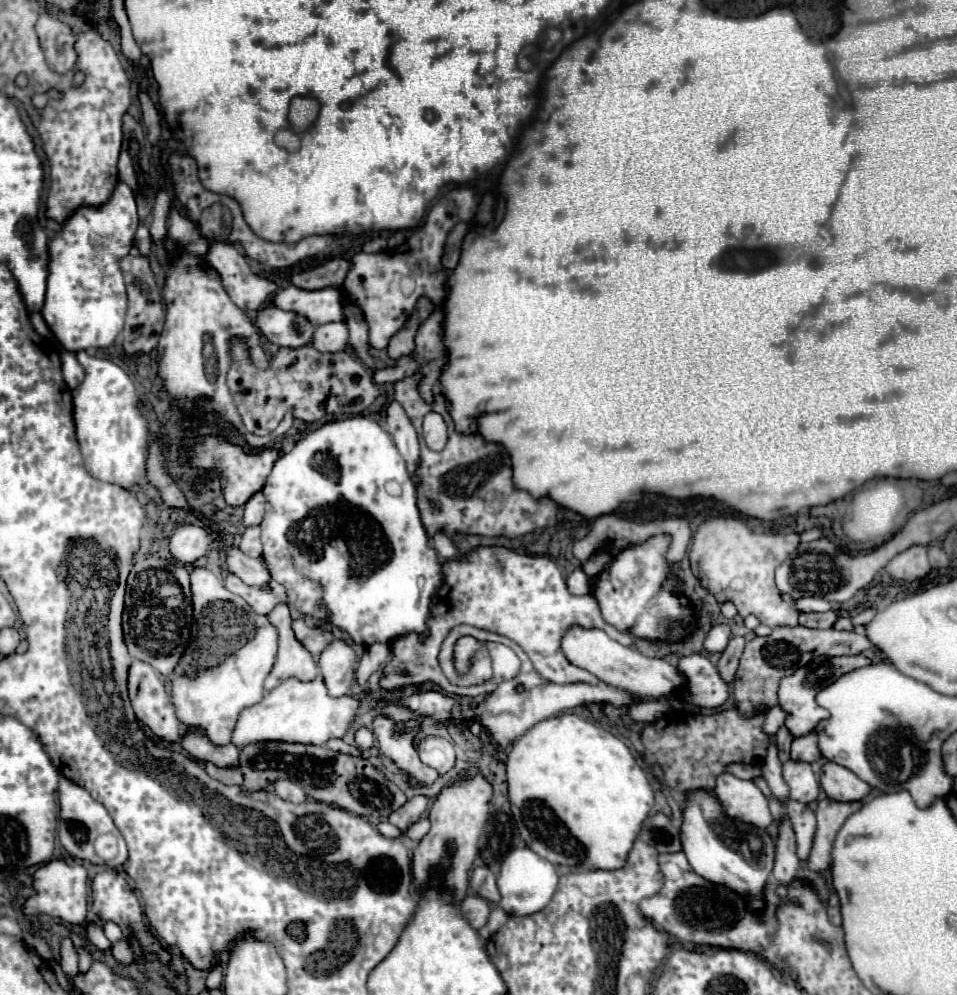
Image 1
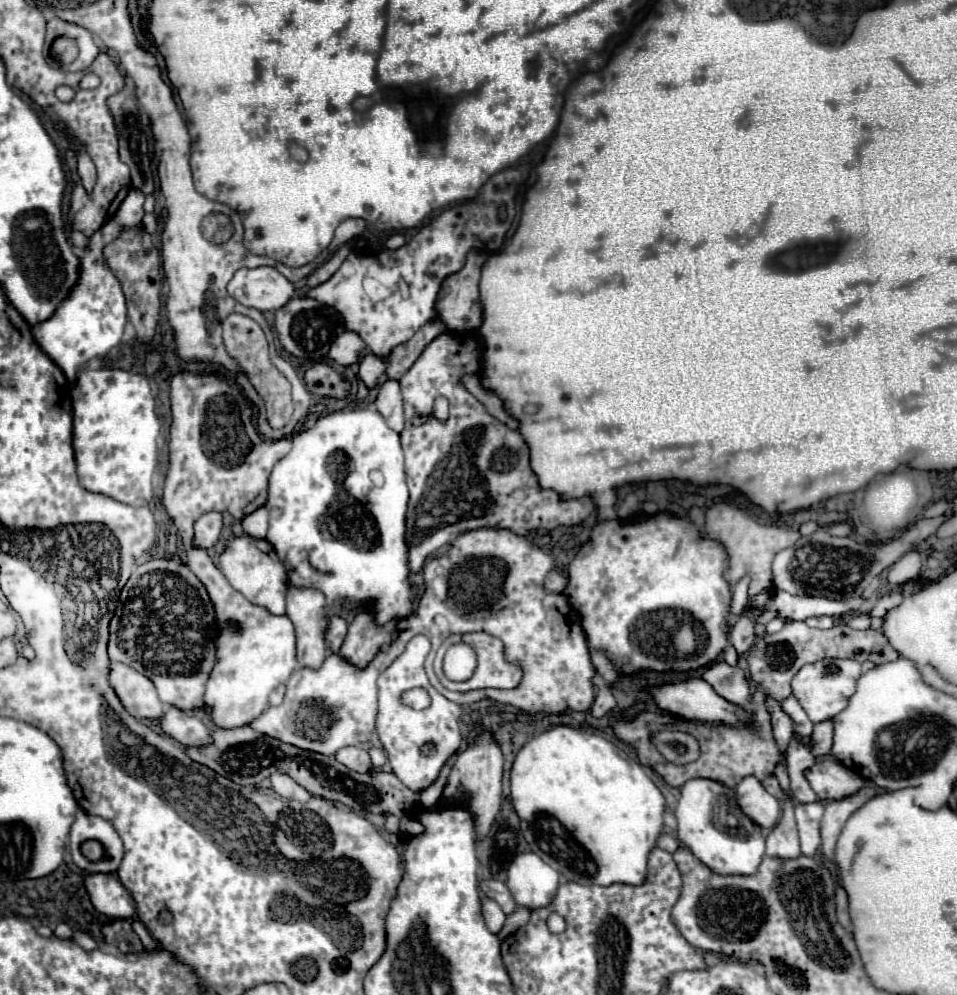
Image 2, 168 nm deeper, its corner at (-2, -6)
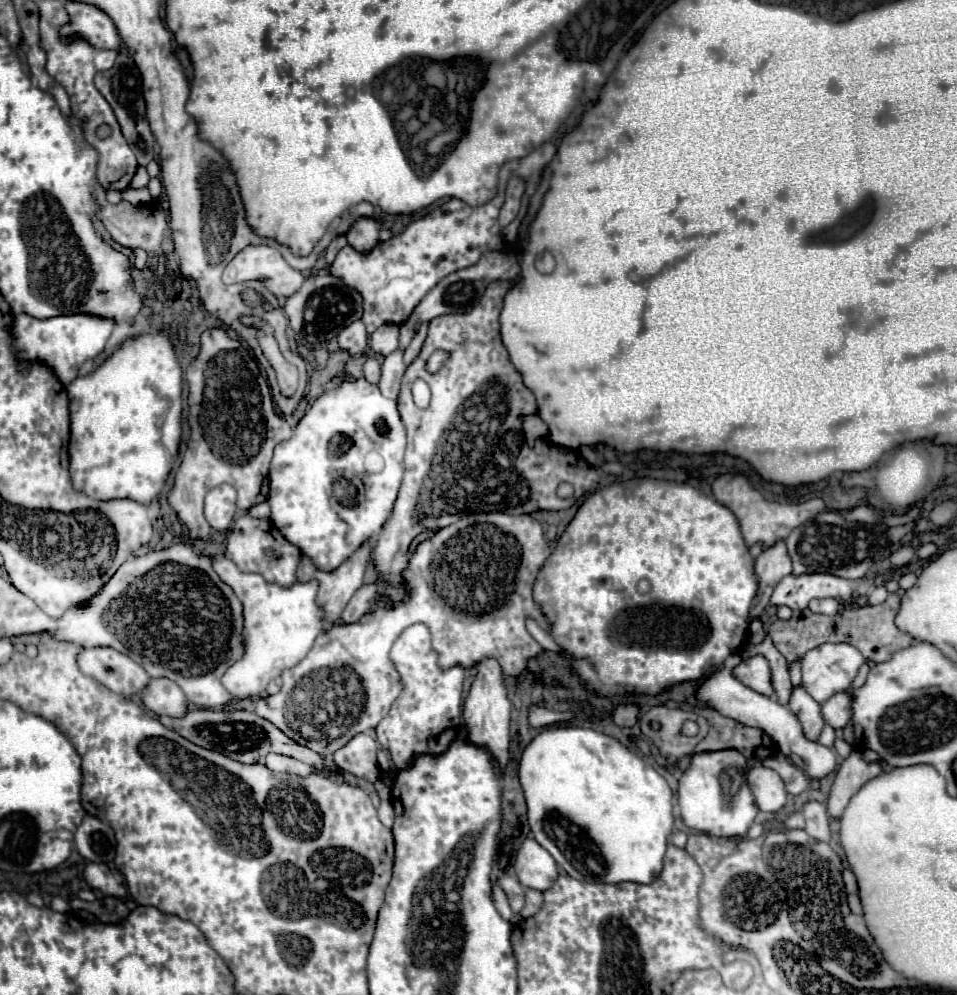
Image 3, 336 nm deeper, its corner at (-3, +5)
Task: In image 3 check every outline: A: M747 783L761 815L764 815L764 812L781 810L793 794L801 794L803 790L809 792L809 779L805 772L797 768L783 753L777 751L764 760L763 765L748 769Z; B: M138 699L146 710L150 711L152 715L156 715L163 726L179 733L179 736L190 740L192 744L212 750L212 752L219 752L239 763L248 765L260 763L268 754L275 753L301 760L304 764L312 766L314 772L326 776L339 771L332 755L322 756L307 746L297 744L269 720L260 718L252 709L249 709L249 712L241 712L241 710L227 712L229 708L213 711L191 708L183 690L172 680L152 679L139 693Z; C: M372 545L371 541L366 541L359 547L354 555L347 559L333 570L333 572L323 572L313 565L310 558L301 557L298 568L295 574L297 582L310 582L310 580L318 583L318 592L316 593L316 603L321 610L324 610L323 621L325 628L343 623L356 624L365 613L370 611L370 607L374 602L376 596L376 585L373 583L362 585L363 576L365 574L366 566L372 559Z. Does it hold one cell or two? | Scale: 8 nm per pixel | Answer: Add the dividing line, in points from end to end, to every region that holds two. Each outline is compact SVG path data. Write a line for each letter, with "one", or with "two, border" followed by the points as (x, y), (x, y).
A: two, border (763, 765), (770, 767), (779, 776), (786, 792), (790, 796)
B: two, border (191, 708), (181, 717), (172, 717), (170, 715), (156, 716)
C: two, border (362, 585), (349, 598), (340, 613), (339, 622)

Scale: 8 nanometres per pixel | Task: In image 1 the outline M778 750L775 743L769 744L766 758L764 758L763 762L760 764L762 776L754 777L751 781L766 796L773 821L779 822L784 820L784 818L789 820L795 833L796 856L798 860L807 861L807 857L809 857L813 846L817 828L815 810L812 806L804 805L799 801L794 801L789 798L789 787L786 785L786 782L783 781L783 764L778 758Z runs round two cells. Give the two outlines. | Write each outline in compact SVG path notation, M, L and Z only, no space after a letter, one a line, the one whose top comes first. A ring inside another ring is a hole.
M775 743L769 744L766 753L766 758L761 762L761 772L767 785L772 791L772 795L777 800L787 800L789 798L789 787L783 781L783 764L778 758L777 745Z
M754 777L751 781L766 796L773 821L779 822L784 820L784 818L789 820L795 833L796 856L798 860L807 861L817 828L814 807L804 805L790 798L787 798L787 800L777 800L772 795L772 791L770 791L764 777Z

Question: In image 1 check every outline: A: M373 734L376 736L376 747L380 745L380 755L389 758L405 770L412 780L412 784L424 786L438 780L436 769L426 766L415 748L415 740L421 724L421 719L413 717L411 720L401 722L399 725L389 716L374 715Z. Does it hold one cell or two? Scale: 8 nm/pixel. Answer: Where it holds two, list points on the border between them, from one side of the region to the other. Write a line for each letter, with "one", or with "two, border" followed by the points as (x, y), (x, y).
A: one

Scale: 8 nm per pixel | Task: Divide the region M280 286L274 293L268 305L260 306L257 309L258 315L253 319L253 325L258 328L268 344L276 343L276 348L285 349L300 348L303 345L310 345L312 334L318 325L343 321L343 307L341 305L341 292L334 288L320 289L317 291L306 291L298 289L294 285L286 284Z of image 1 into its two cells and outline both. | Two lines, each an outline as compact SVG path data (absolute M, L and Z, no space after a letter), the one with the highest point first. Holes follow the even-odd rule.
M294 285L280 286L274 293L268 305L277 309L287 310L300 314L312 324L323 325L326 323L343 321L343 307L341 305L341 292L334 288L306 291Z
M271 305L260 306L257 312L253 325L268 344L276 343L274 347L278 349L300 348L311 344L317 325L308 322L307 318Z

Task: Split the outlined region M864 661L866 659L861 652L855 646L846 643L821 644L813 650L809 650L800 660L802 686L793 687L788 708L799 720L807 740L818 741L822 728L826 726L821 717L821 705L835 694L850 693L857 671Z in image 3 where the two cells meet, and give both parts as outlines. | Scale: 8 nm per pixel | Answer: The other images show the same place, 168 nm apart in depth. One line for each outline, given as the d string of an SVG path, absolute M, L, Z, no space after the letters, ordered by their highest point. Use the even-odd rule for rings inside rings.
M826 643L821 644L813 650L809 650L800 660L802 671L802 686L809 696L819 704L823 704L831 696L839 693L850 693L853 681L857 676L859 667L866 661L861 652L846 643Z
M803 686L793 687L793 692L788 705L802 726L802 732L812 742L818 741L825 721L821 717L821 704L815 702Z

